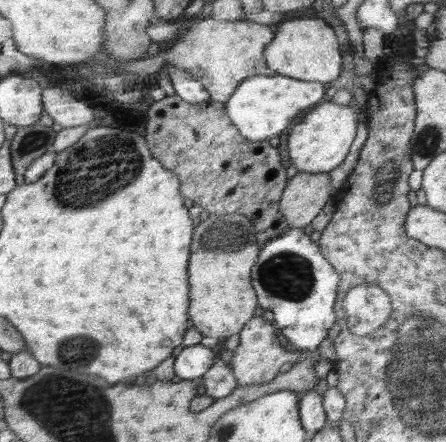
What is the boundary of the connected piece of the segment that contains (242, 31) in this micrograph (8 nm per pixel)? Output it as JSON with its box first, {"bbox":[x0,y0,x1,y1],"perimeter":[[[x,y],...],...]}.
{"bbox":[124,16,274,103],"perimeter":[[[202,16],[197,18],[197,23],[190,28],[188,34],[176,41],[170,50],[159,51],[158,55],[152,58],[126,62],[124,68],[128,72],[128,78],[142,72],[158,74],[168,64],[188,69],[194,78],[206,86],[212,100],[227,103],[244,78],[274,74],[265,61],[265,49],[272,42],[272,38],[274,38],[274,32],[270,30],[270,26],[246,22],[243,18],[234,21],[218,21],[213,17]]]}

